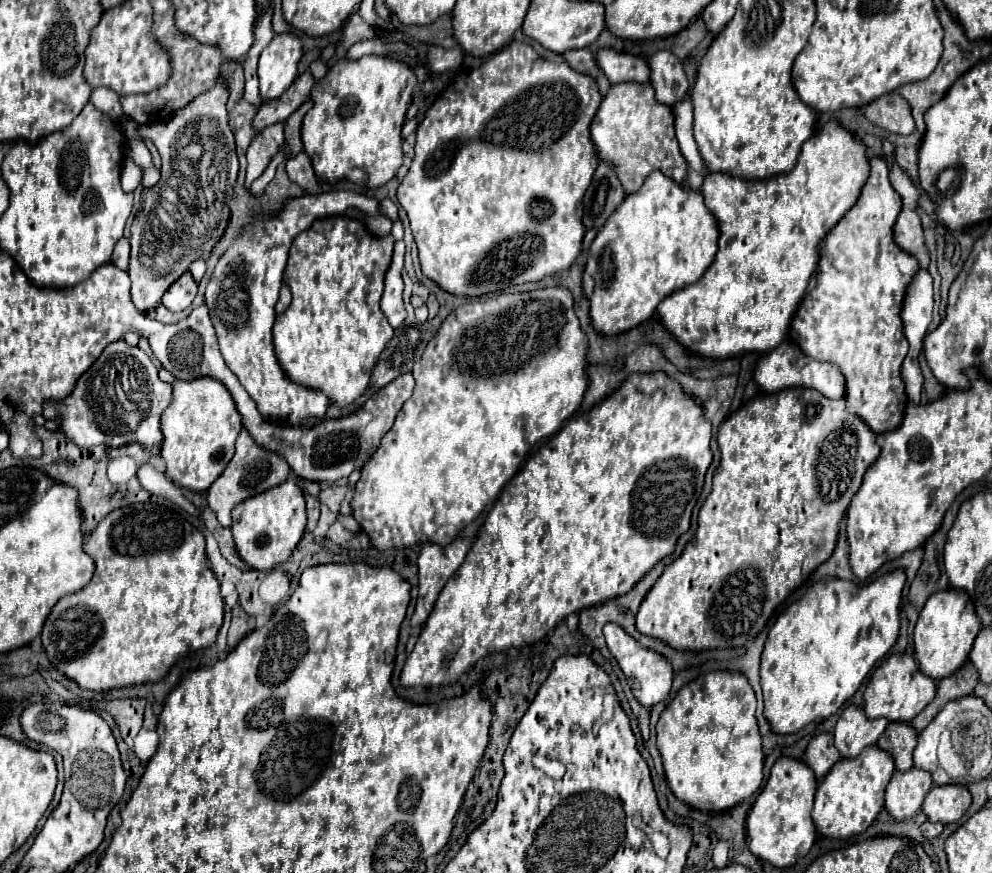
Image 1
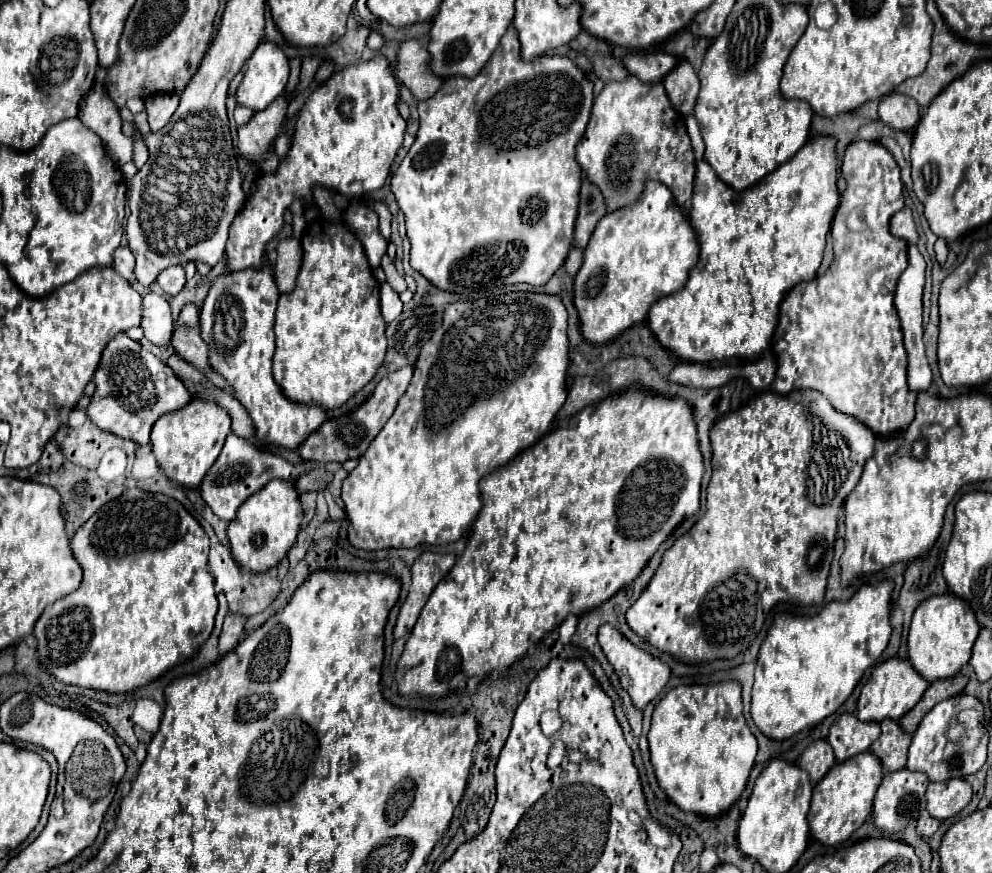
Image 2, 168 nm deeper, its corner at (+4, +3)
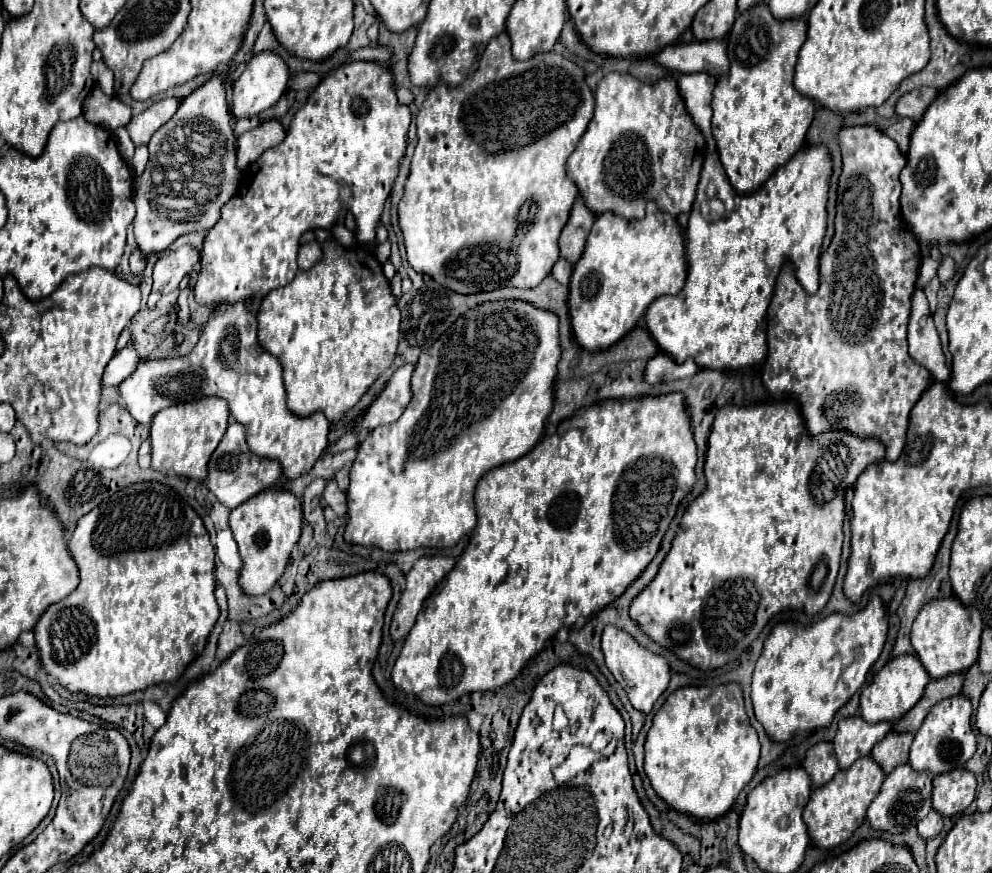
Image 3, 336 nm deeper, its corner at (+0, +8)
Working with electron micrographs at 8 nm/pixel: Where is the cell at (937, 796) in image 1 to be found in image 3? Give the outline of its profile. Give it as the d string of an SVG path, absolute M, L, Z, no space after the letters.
M952 770L934 778L932 808L942 816L964 812L976 796L976 778L968 770Z

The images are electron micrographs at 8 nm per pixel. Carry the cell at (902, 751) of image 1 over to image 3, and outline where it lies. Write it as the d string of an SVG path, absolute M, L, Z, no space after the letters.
M888 732L886 738L882 738L870 752L872 760L880 764L884 774L890 774L900 764L908 762L908 752L912 744L912 734L894 734Z

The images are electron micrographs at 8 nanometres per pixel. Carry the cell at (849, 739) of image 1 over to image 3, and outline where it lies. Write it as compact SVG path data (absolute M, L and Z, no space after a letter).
M860 716L842 718L838 724L838 732L834 738L834 752L838 758L838 766L842 770L850 768L858 758L870 754L872 746L892 730L890 722L868 724Z

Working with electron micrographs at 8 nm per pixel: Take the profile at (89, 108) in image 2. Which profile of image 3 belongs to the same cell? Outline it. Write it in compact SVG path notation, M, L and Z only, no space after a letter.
M168 96L150 104L142 114L134 116L134 120L128 122L128 132L130 132L132 142L136 146L148 144L152 134L174 116L174 112L178 110L178 104L180 104L178 98Z

